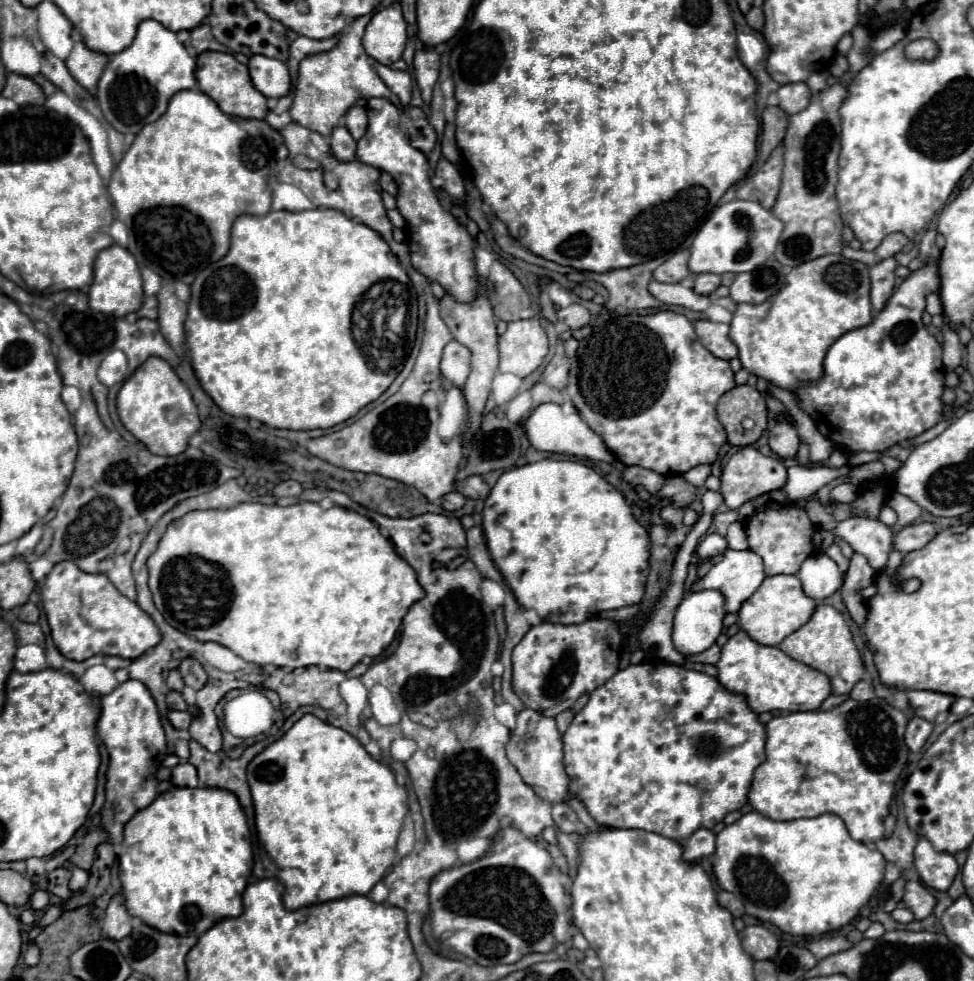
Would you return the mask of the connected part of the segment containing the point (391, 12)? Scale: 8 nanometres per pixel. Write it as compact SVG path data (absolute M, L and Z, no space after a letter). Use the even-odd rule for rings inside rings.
M392 3L372 17L362 45L366 53L382 65L390 65L402 57L406 47L406 21L400 3Z

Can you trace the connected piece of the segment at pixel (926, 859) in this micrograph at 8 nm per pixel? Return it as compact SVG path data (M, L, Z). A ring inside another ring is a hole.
M920 839L914 849L914 867L920 875L920 881L936 891L948 891L954 875L958 873L954 855L936 853L926 839Z

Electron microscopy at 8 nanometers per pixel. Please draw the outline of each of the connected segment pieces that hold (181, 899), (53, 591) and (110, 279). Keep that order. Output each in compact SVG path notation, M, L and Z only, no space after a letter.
M172 787L124 825L120 881L126 909L146 925L178 935L200 935L224 917L242 911L242 893L252 875L250 831L230 791Z
M73 561L56 563L46 575L40 591L42 607L52 629L52 639L66 659L84 661L92 655L136 659L160 641L158 629L148 613L124 597L106 575L90 575L80 571Z
M112 245L98 253L94 261L94 283L90 285L88 299L91 309L106 315L114 315L114 317L126 317L128 313L134 313L140 309L144 301L142 275L130 251L126 251L120 245Z

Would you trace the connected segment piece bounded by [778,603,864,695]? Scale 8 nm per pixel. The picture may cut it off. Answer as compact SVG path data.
M820 603L810 617L806 625L802 625L798 631L788 635L780 645L780 651L784 651L788 657L810 665L812 669L818 669L826 673L832 681L832 693L846 695L852 691L852 687L864 677L864 665L860 659L860 653L852 641L852 633L842 617L840 611L836 611L832 605Z

